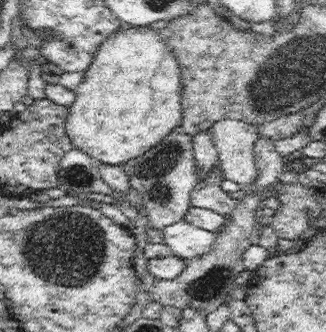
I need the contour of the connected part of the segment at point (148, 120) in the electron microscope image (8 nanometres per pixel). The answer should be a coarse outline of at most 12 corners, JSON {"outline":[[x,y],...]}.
{"outline":[[158,29],[94,53],[65,130],[122,165],[182,123],[181,71]]}

